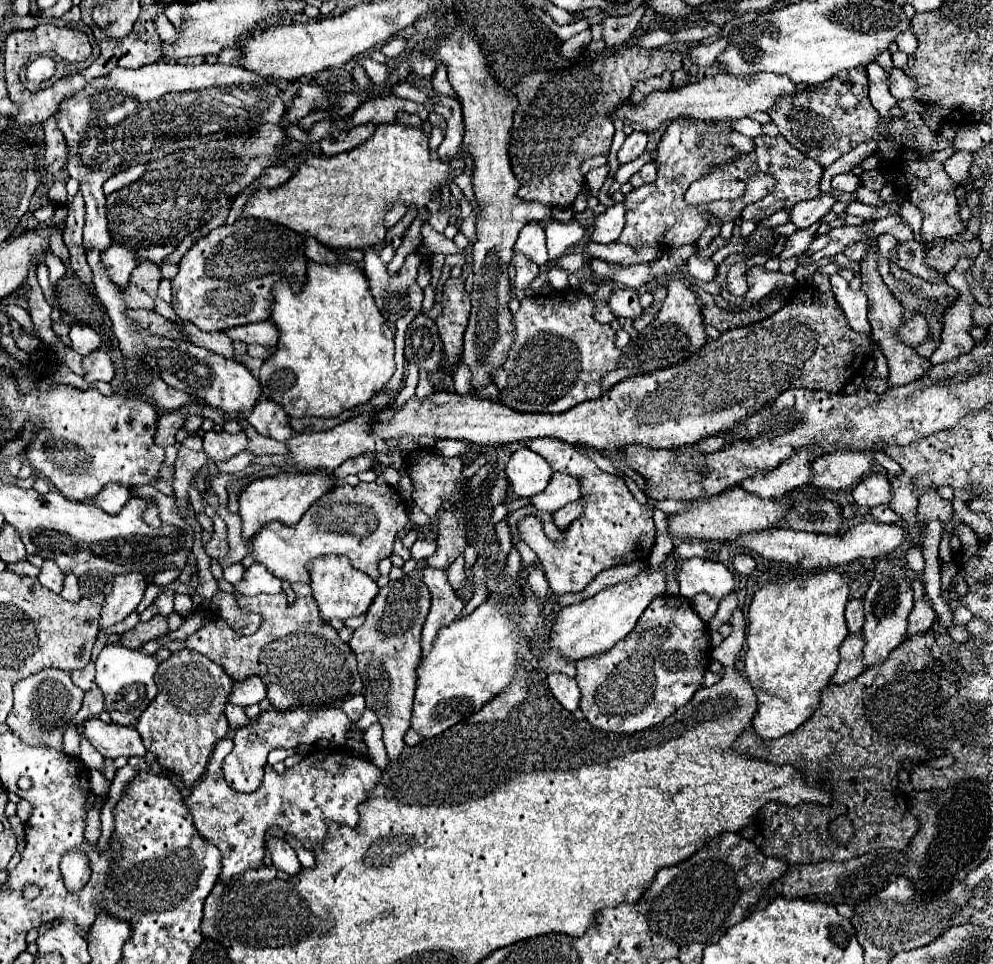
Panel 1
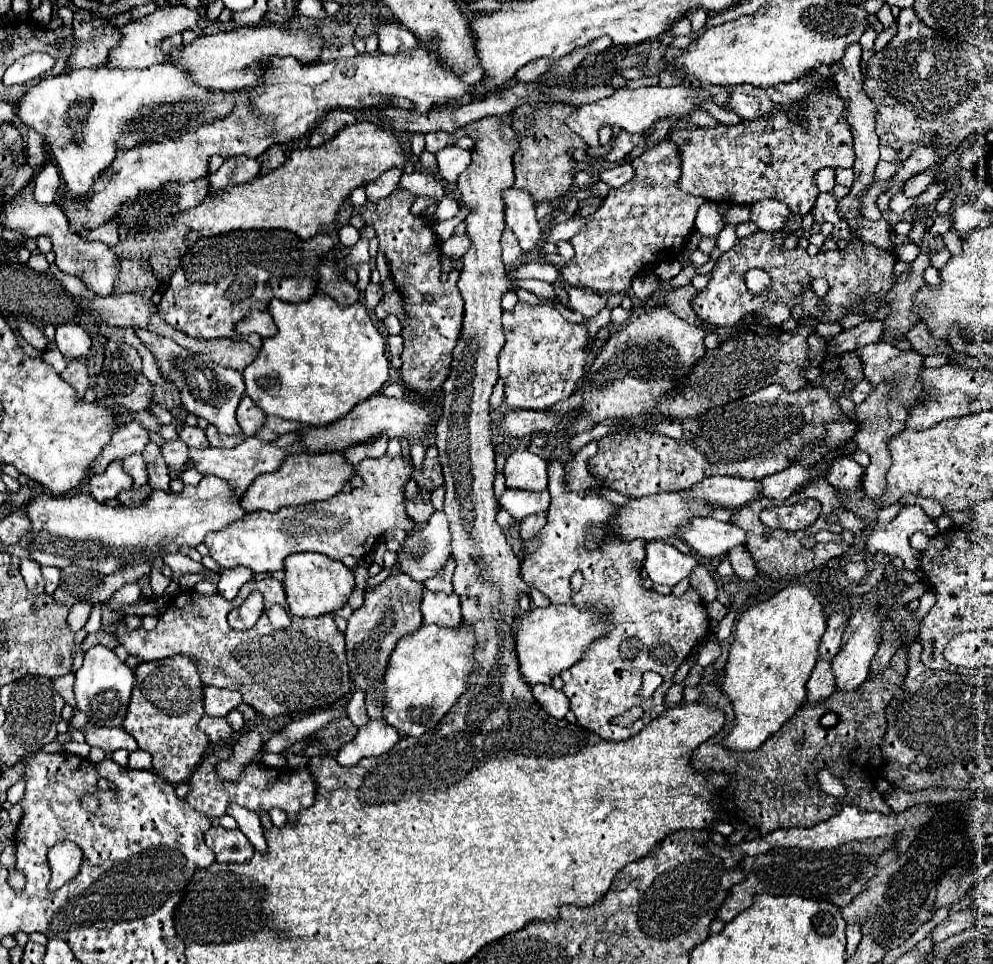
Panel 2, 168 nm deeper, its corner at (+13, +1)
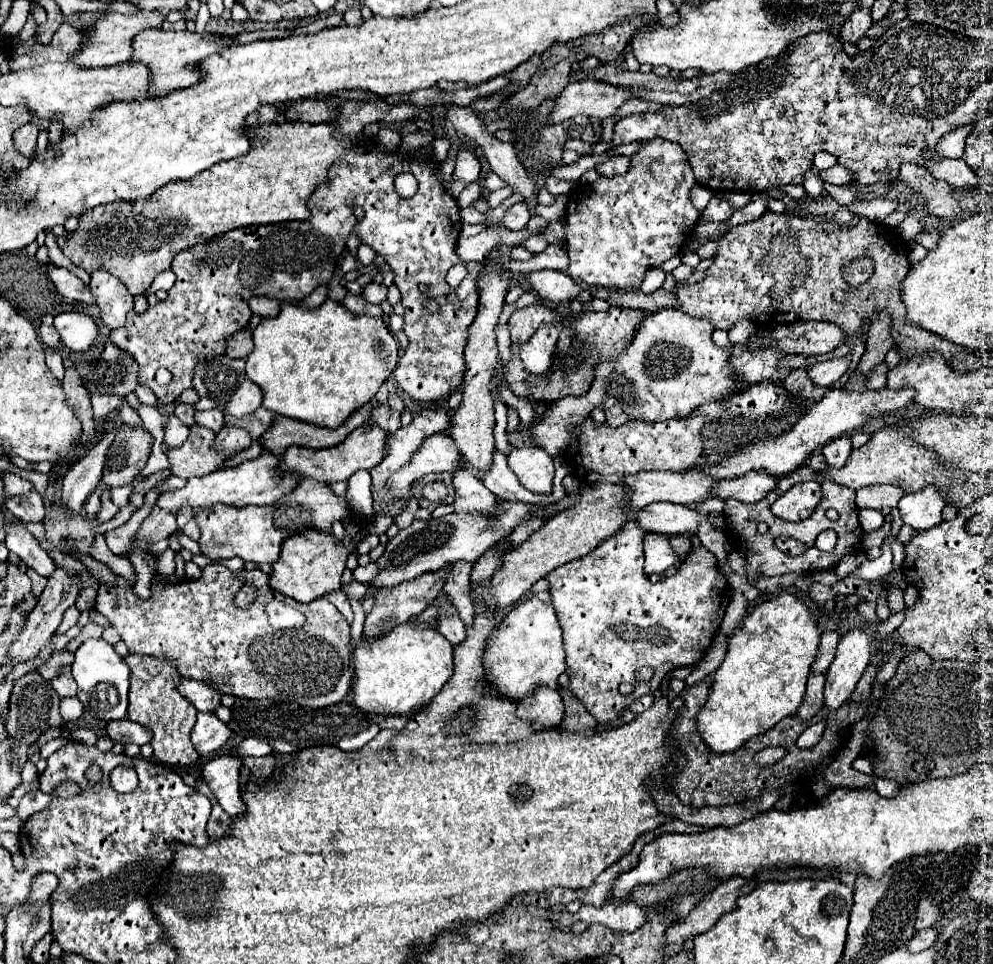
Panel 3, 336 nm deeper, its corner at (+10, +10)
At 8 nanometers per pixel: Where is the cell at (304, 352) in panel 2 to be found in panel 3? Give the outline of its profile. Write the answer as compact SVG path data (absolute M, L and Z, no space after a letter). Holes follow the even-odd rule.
M331 299L315 309L283 301L279 317L263 319L253 331L253 341L255 349L247 357L247 377L261 387L263 407L277 415L331 429L337 429L353 411L375 397L383 381L393 373L399 357L397 341L385 327L383 319L375 319L365 313L355 315Z

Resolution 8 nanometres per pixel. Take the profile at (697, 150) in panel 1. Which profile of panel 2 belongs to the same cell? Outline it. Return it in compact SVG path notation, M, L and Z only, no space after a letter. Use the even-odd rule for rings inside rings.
M662 140L658 146L642 152L634 162L634 180L610 190L602 200L600 208L586 218L586 228L572 236L572 246L576 256L562 268L562 278L576 288L590 288L602 294L628 292L632 278L646 266L656 266L664 260L676 260L684 252L688 234L694 230L694 220L700 204L704 200L692 200L692 196L682 196L678 186L680 180L680 154L670 140Z

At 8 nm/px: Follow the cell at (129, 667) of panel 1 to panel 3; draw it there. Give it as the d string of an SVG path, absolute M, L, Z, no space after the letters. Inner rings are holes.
M87 639L77 651L71 665L73 679L79 685L77 697L83 703L85 711L103 721L123 719L127 715L127 693L129 693L129 673L127 663L115 653L113 645L105 639Z

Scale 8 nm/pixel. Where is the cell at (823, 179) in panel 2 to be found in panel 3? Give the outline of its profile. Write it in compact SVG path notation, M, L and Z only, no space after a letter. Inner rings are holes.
M809 171L809 173L807 173L807 177L805 177L805 181L803 181L803 187L805 187L805 191L807 191L807 195L809 195L809 197L819 199L819 197L823 197L825 181L821 179L819 171Z

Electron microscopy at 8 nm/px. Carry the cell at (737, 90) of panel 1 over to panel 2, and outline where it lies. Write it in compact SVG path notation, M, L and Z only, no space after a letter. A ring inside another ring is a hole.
M648 86L648 88L618 88L616 94L608 96L608 98L602 98L598 102L592 102L592 104L584 104L580 108L576 108L564 122L570 130L574 130L578 136L584 138L584 142L590 146L590 148L598 148L600 142L598 142L598 130L602 126L618 126L622 130L628 130L632 134L640 134L640 132L646 132L652 122L664 118L664 116L684 116L688 114L690 110L696 110L696 100L704 100L704 98L710 98L710 94L702 88L694 90L690 86L672 86L672 88L662 88L662 86Z

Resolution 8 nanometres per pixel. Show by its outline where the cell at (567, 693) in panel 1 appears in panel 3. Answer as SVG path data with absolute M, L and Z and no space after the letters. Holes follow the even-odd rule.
M537 687L537 691L531 693L527 699L519 701L517 707L517 717L533 721L537 729L559 725L563 715L565 715L565 705L559 695L559 689L551 687Z

